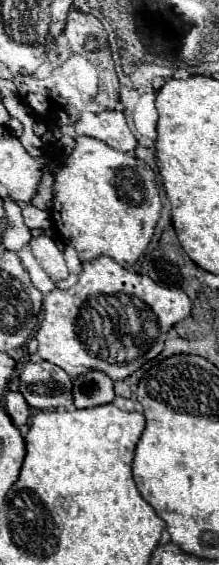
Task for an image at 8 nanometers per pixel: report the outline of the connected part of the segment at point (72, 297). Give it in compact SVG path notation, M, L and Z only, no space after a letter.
M98 255L92 261L84 261L76 285L64 291L54 289L46 293L44 307L44 323L36 335L38 355L62 367L70 377L84 373L86 369L100 369L112 379L124 379L138 367L142 367L146 361L154 359L164 349L168 327L186 319L192 309L190 299L182 289L164 287L154 283L148 275L130 273L106 255Z

